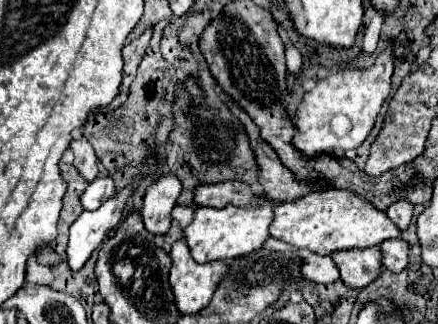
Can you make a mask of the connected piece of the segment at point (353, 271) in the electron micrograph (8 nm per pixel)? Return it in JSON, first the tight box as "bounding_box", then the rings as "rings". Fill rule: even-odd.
{"bounding_box":[331,246,383,288],"rings":[[[379,246],[363,250],[341,250],[337,254],[331,254],[331,258],[341,272],[341,280],[351,288],[365,288],[383,270],[381,266],[383,254]]]}

